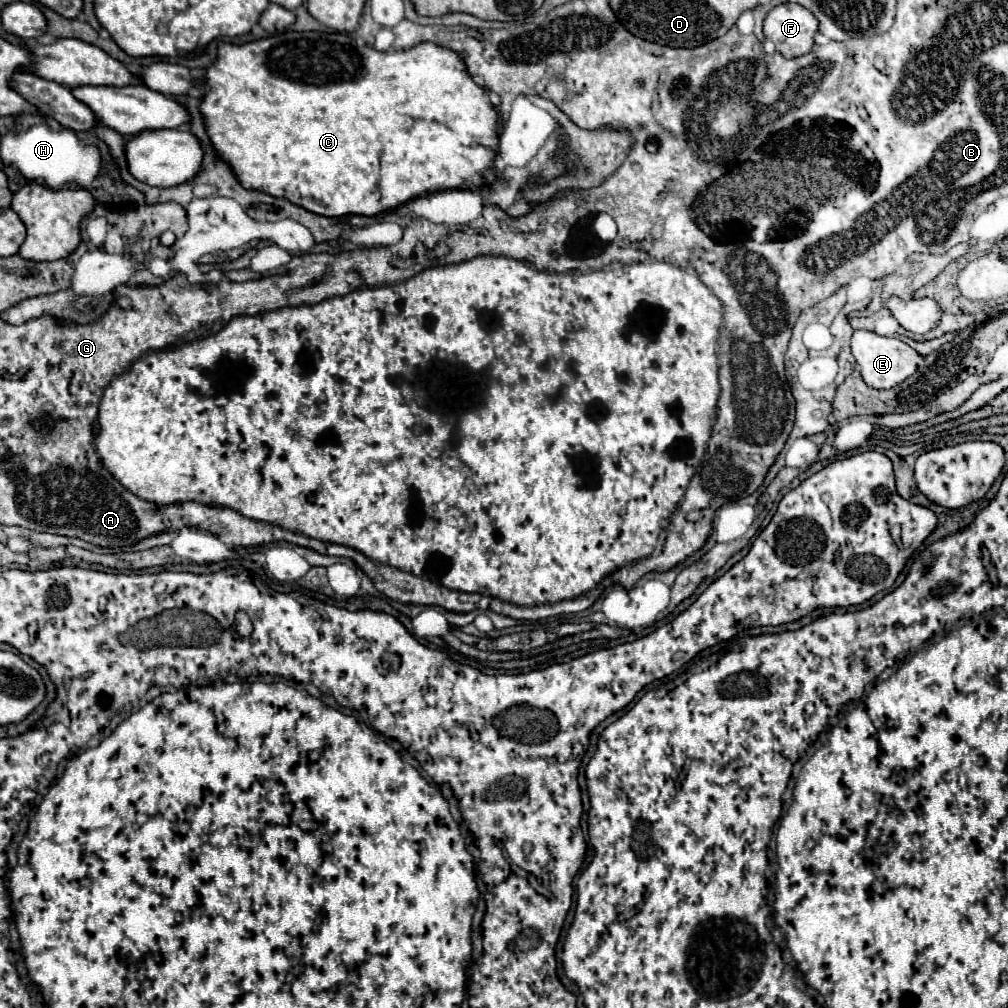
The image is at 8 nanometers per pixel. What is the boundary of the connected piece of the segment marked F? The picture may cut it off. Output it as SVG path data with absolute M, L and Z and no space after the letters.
M785 2L767 14L763 32L775 44L777 52L791 60L813 50L813 36L819 32L819 20L807 8Z

